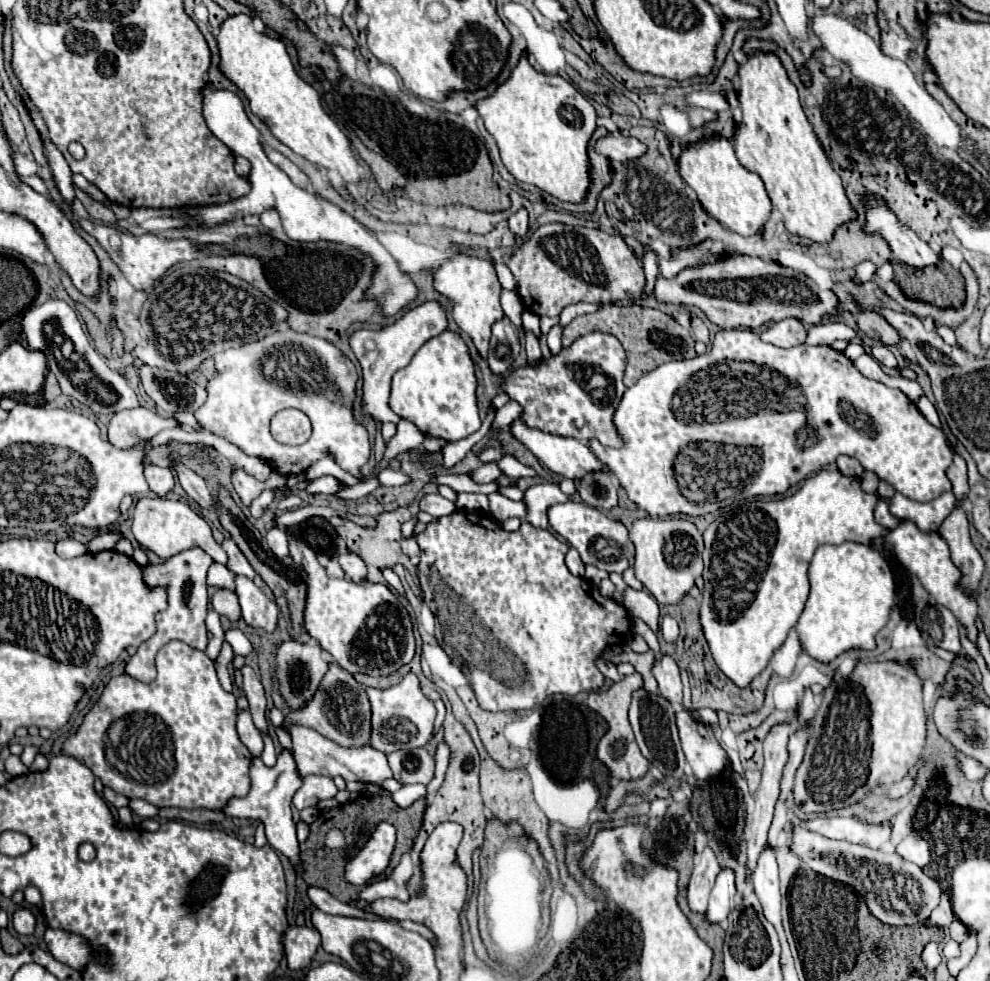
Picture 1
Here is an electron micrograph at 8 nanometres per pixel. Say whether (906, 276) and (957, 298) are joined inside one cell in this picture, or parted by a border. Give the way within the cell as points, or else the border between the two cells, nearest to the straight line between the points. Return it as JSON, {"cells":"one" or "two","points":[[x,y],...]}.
{"cells":"one","points":[[932,282]]}

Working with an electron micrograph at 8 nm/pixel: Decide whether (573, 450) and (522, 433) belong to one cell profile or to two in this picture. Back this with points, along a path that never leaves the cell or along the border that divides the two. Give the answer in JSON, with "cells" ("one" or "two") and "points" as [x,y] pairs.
{"cells":"one","points":[[548,449]]}

